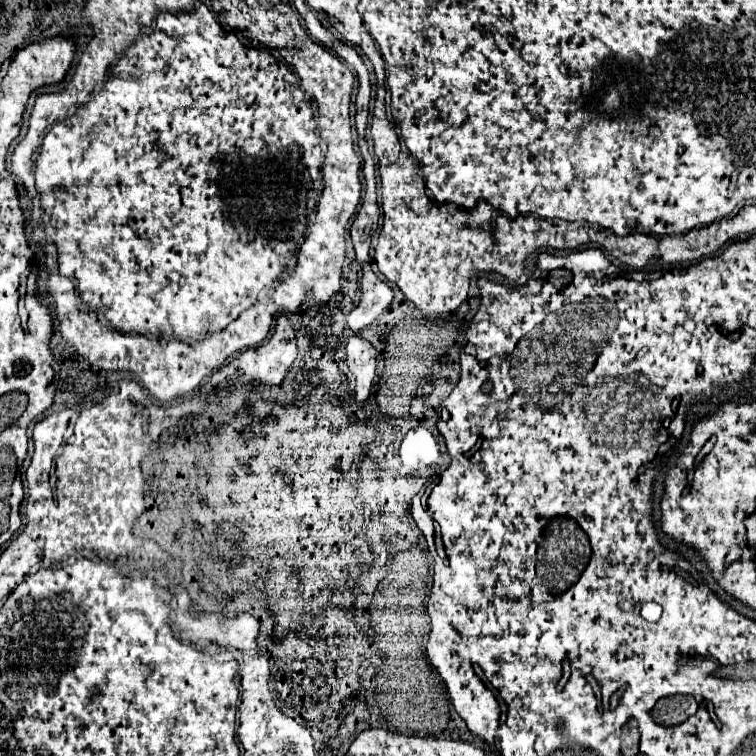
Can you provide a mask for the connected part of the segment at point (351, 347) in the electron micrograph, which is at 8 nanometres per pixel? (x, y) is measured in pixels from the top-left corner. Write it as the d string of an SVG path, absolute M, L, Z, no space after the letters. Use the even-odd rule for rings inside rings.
M353 335L347 341L347 367L355 375L357 389L355 389L355 399L357 405L365 405L371 393L373 377L375 377L375 367L377 367L377 349L367 341L357 335Z

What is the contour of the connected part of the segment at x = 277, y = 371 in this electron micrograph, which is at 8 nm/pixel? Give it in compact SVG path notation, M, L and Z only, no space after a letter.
M279 315L273 337L257 347L247 349L237 357L237 377L243 381L259 379L265 385L279 385L297 357L295 331L285 315Z

